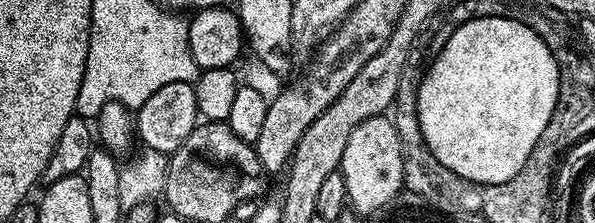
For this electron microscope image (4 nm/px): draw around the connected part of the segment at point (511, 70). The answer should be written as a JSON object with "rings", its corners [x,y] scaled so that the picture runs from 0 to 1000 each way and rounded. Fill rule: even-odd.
{"rings":[[[810,76],[807,90],[783,94],[782,108],[768,117],[758,143],[746,211],[731,233],[733,269],[718,287],[711,323],[711,354],[701,408],[701,525],[708,552],[709,614],[723,668],[723,686],[736,713],[751,758],[761,762],[765,780],[787,803],[793,821],[834,825],[857,812],[872,762],[884,735],[891,704],[891,677],[897,668],[899,637],[911,601],[926,516],[931,507],[933,457],[939,426],[939,291],[928,251],[918,184],[894,121],[867,90],[850,76]]]}

